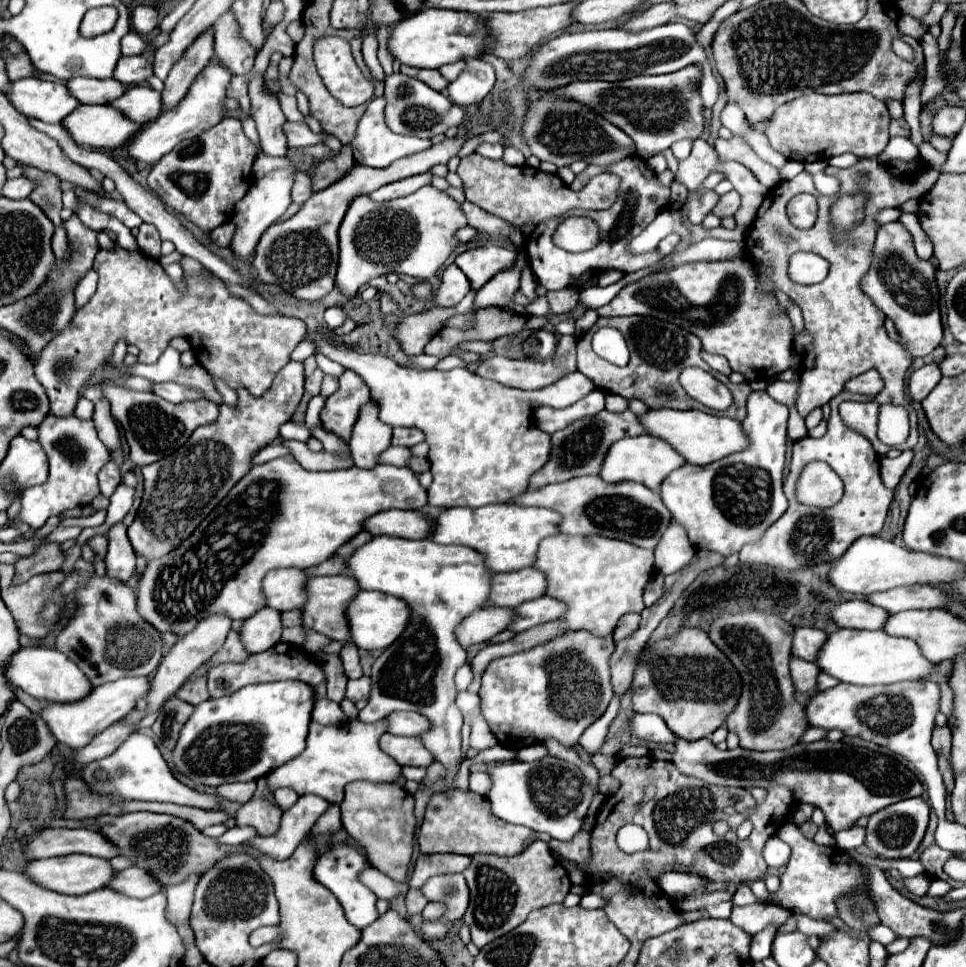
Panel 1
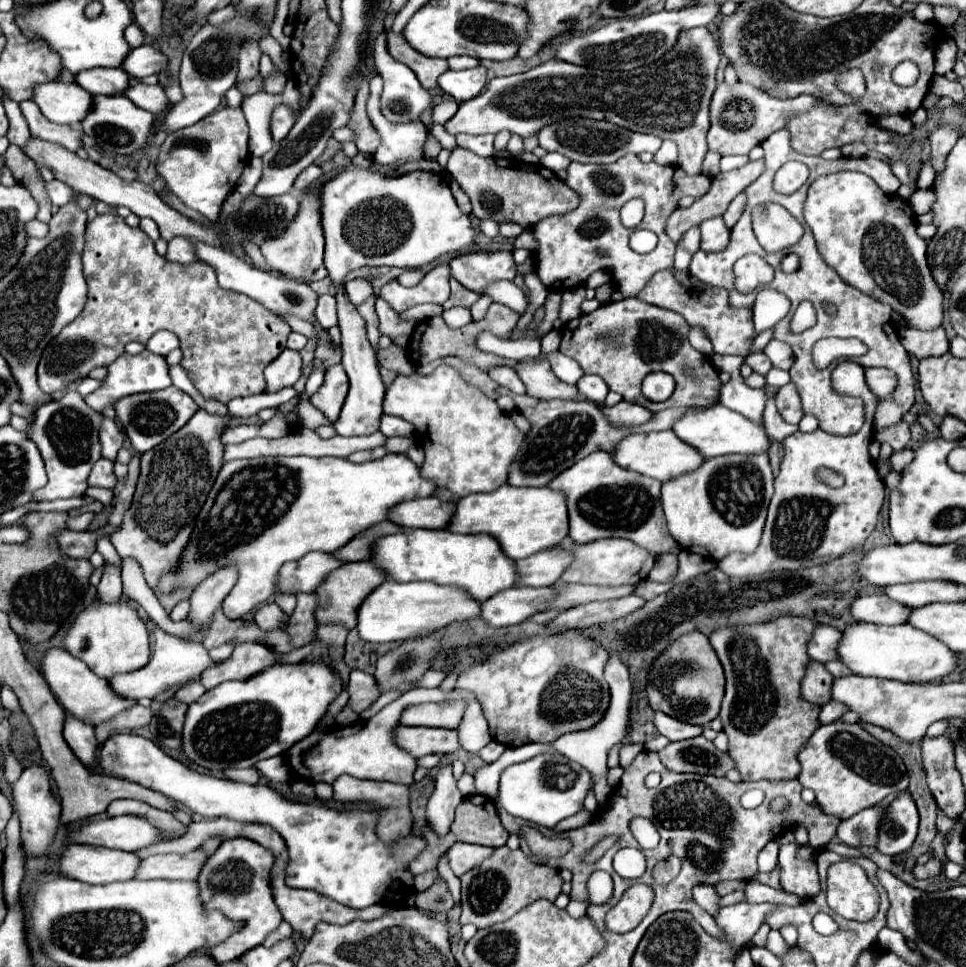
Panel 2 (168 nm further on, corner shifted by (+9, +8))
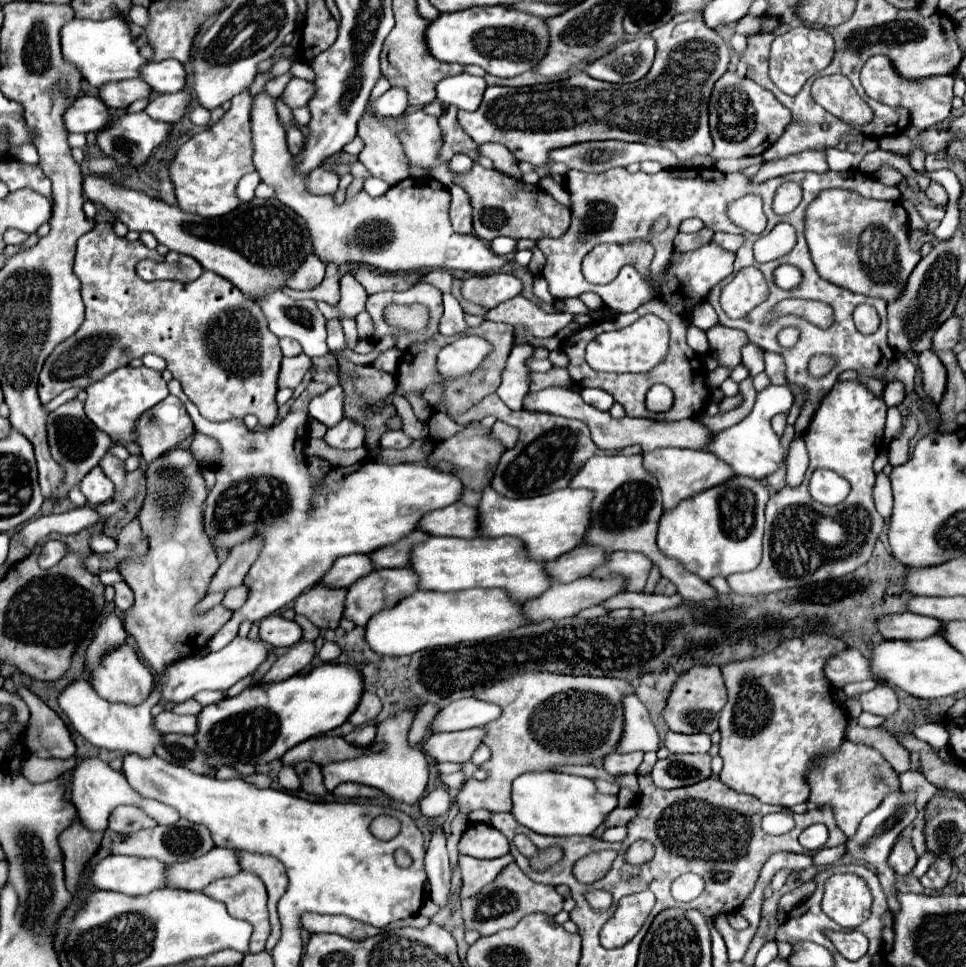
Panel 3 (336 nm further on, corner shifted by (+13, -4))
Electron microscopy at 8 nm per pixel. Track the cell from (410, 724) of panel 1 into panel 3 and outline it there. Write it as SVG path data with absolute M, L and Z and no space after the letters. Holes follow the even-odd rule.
M461 698L447 704L431 722L433 732L455 732L469 728L469 724L487 724L499 718L501 708L489 702L481 702L475 698ZM447 724L455 724L455 728L447 728Z

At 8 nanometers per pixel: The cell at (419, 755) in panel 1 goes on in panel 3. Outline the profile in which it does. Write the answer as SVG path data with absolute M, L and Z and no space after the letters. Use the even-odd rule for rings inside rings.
M481 728L461 732L439 732L427 734L421 740L419 748L437 762L467 762L473 750L481 744L481 740L483 740Z

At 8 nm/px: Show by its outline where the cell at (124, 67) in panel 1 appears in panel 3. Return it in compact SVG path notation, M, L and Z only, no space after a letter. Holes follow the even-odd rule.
M161 60L147 62L139 70L143 82L149 84L153 92L179 92L185 84L185 68L179 60Z

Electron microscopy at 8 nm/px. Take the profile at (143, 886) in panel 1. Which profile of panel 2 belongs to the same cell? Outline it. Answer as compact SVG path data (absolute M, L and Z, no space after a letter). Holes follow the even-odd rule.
M193 850L183 856L179 856L179 854L149 856L141 862L137 878L139 880L155 880L155 878L197 880L207 858L209 858L209 854L203 850Z

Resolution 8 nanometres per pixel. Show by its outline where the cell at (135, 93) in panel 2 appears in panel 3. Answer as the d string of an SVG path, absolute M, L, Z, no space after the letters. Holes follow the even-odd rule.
M175 92L175 94L155 94L151 96L145 112L159 122L177 122L183 118L185 110L189 104L189 94L187 92Z

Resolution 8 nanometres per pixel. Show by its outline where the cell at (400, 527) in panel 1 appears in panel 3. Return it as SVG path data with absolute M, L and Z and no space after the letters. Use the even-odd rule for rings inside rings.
M455 502L441 510L427 512L417 530L429 536L453 536L453 538L473 538L475 536L475 508Z

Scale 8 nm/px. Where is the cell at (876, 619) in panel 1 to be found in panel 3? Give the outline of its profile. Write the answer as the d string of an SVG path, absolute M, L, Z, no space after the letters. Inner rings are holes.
M901 612L901 614L889 614L877 620L879 634L885 636L885 640L915 640L915 638L927 638L939 632L939 620L911 614L911 612Z

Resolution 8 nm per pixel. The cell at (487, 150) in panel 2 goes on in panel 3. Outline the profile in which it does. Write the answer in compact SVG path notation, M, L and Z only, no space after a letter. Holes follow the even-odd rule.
M451 106L439 118L439 126L443 132L443 148L439 152L439 158L443 162L447 162L455 154L467 154L471 160L477 160L479 158L479 146L459 128L455 118L457 118L457 110Z

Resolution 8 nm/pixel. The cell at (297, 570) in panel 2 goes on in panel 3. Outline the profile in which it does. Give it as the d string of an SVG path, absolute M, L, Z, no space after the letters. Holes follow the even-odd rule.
M351 554L351 556L341 556L333 562L333 566L323 574L319 584L329 586L329 588L347 588L361 576L369 574L371 560L367 560L365 554Z

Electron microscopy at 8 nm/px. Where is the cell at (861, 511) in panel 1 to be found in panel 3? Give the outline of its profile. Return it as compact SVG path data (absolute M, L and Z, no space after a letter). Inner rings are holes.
M837 380L831 392L821 400L821 406L803 434L809 450L809 468L803 484L783 486L773 494L765 508L767 532L763 538L763 560L751 572L727 576L735 594L767 594L783 588L795 588L845 576L863 566L885 526L883 516L875 510L871 488L875 484L873 460L883 440L887 406L865 384L855 380ZM817 468L831 468L847 478L851 492L837 506L815 502L807 492L807 482Z

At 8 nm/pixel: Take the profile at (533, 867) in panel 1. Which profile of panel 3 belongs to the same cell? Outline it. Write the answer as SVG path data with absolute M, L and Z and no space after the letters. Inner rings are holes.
M509 864L481 892L477 892L471 898L463 898L461 912L463 912L463 920L465 920L465 930L477 930L481 936L491 936L503 928L515 926L523 916L527 916L531 912L543 912L543 914L555 916L557 912L561 912L561 908L563 908L561 904L563 904L563 898L555 892L553 886L537 884L537 882L529 880L519 870L517 864Z

